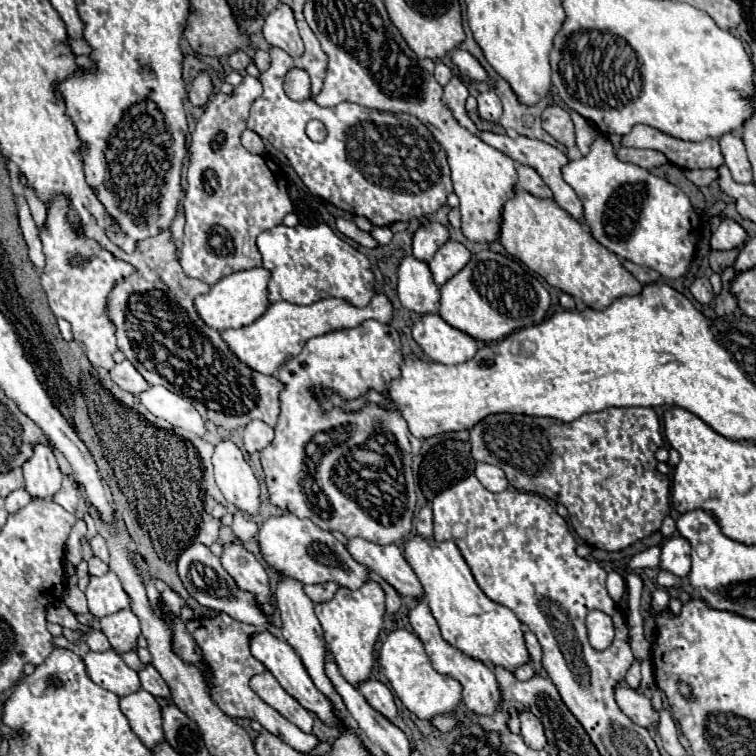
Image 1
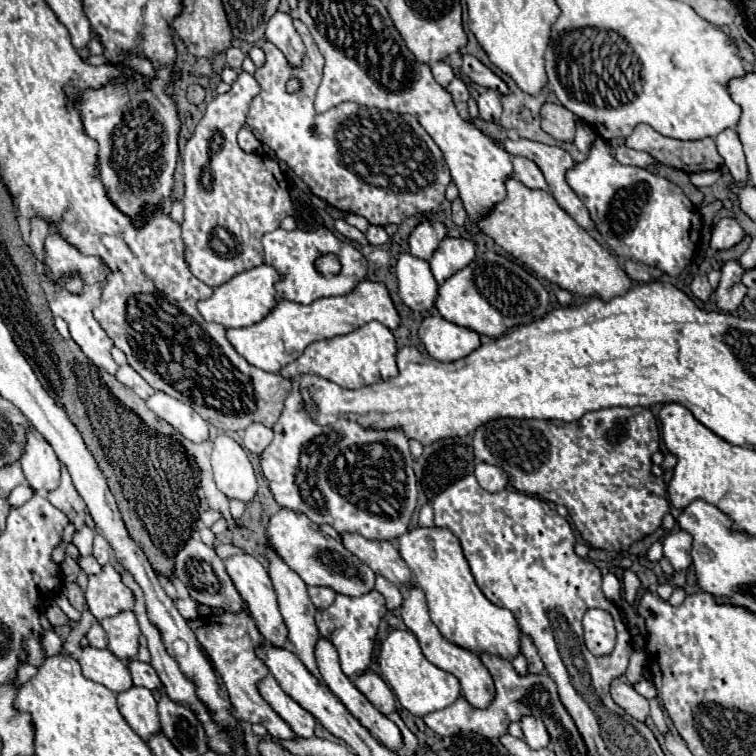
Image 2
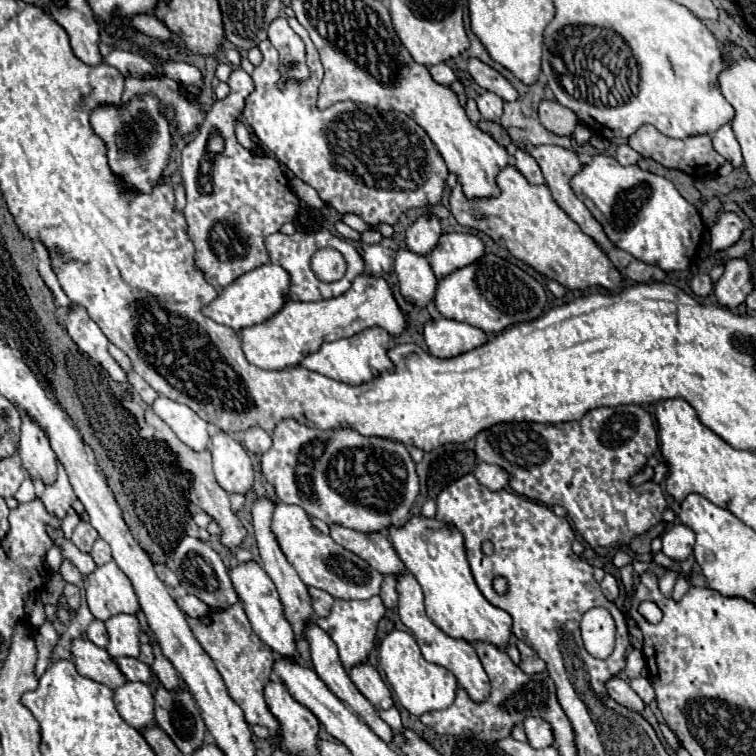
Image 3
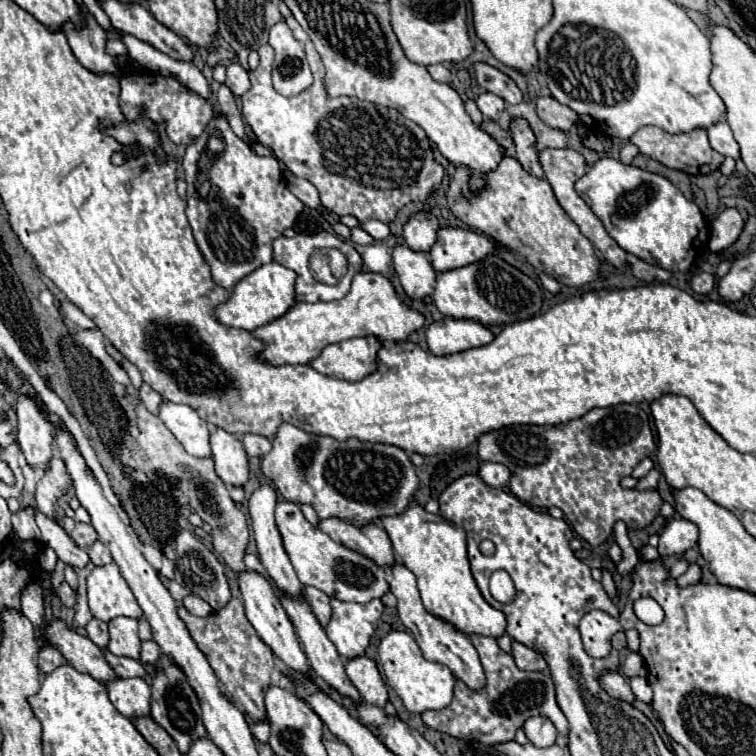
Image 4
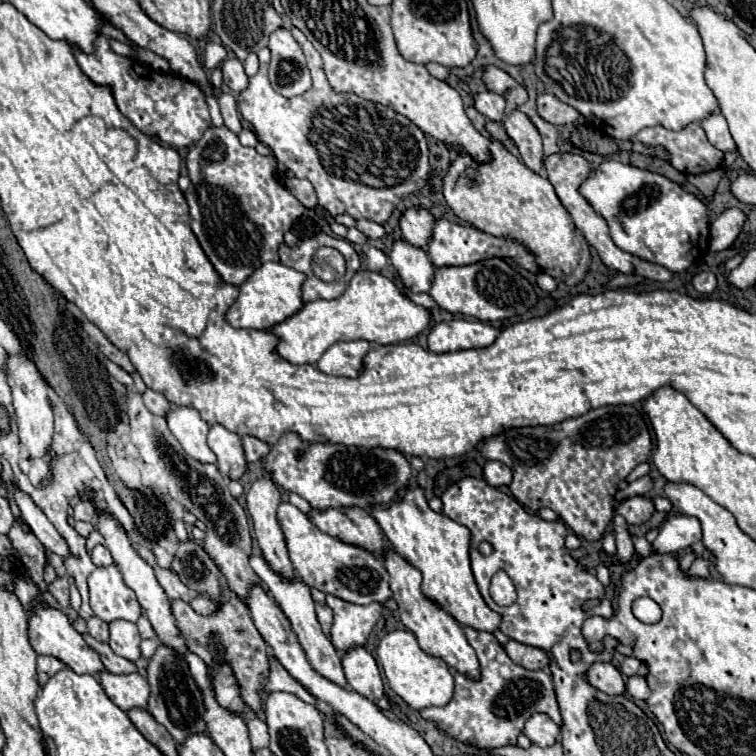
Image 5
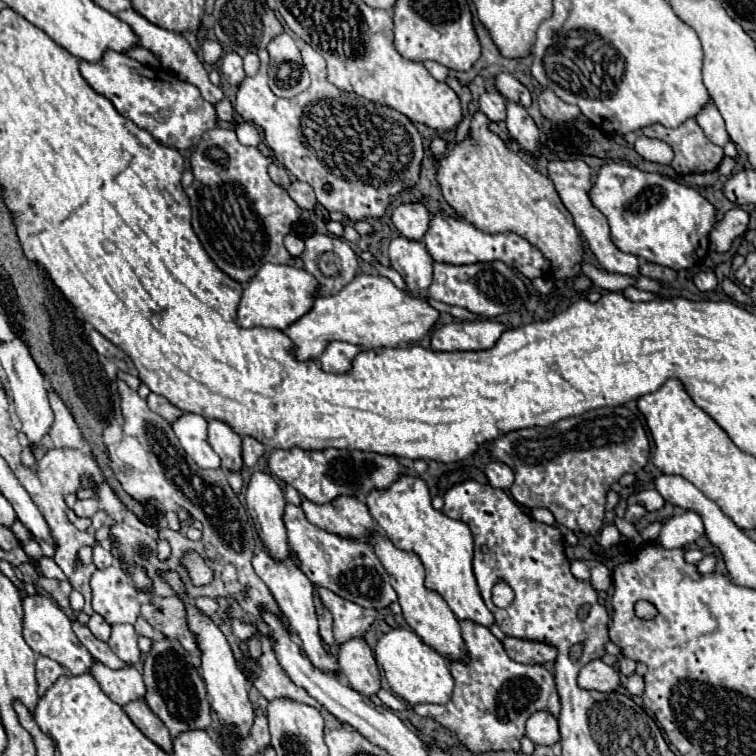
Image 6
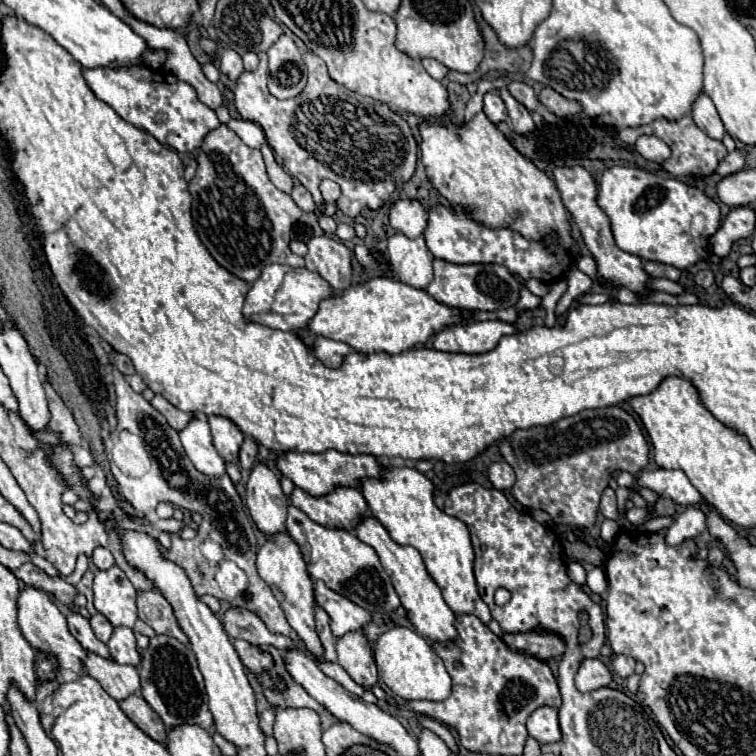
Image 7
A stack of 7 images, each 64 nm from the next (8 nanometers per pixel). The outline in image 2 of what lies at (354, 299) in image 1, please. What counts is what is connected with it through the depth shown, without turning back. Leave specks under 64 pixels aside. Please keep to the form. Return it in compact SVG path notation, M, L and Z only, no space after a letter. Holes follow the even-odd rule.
M324 226L312 232L298 230L298 228L288 232L288 230L276 228L274 232L268 232L266 236L262 236L262 248L264 248L264 262L276 268L278 274L282 276L274 286L278 300L282 298L282 300L290 300L296 304L312 304L314 300L324 298L324 296L346 296L354 292L358 282L366 280L368 276L366 258L354 246L338 240ZM326 254L334 254L342 266L336 276L320 276L316 270L316 260Z

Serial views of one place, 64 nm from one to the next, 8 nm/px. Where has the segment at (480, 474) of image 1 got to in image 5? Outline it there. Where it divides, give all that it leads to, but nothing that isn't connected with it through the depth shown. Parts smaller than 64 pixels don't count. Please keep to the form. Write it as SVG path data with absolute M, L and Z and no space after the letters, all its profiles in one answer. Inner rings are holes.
M486 462L486 466L484 466L484 480L490 486L494 486L494 488L508 486L510 480L512 480L512 470L506 464L502 464L502 462Z

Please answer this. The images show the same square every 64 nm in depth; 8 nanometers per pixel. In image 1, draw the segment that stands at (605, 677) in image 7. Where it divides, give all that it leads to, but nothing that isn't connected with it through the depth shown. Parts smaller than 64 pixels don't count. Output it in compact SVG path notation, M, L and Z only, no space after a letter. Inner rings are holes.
M618 684L616 686L616 702L620 706L620 710L638 726L642 728L658 728L658 712L652 708L650 698L634 692L630 686L626 684Z

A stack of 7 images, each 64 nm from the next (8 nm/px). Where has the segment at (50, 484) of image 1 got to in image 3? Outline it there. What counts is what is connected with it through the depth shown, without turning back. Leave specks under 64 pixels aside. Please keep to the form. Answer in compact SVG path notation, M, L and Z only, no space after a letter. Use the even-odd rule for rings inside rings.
M22 414L18 454L24 470L34 482L42 482L46 486L56 482L56 456L50 448L50 440L46 440L42 428L38 428L38 424L26 414Z

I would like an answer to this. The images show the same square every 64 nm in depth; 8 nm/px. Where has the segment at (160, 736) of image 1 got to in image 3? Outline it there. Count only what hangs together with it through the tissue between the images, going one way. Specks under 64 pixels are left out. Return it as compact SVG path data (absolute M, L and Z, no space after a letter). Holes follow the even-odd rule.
M126 682L124 686L114 690L114 704L118 714L138 732L144 728L156 726L154 720L154 698L146 684L142 682Z

